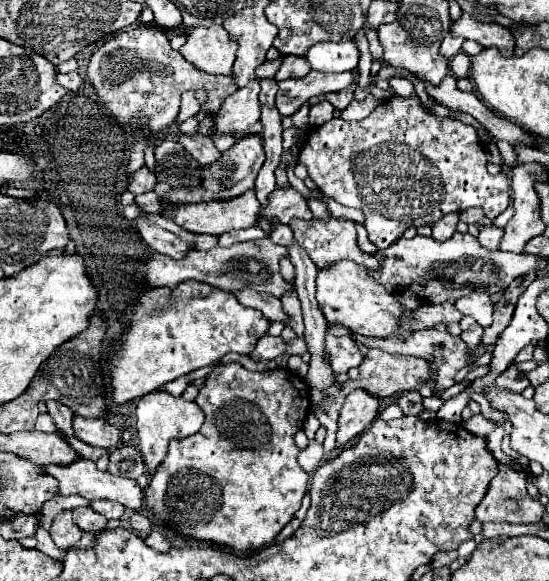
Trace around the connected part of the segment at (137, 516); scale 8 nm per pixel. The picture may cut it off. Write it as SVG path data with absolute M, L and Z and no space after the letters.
M132 513L130 525L138 533L150 533L152 531L152 523L150 523L150 519L144 513Z

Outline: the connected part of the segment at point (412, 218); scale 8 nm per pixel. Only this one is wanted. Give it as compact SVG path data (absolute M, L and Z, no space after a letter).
M394 95L386 103L380 103L362 121L348 123L344 119L330 119L320 127L312 127L306 141L302 143L298 163L306 165L308 177L324 195L336 199L342 205L364 211L364 227L368 231L368 239L378 249L386 249L408 227L434 225L434 221L442 219L450 211L482 207L486 217L494 219L510 205L510 181L506 173L488 173L488 159L478 131L454 117L436 117L428 113L420 105L418 95Z

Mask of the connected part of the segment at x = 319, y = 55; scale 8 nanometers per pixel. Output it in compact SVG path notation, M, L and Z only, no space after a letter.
M352 41L348 43L314 43L306 59L312 69L322 73L352 71L358 65L358 49Z

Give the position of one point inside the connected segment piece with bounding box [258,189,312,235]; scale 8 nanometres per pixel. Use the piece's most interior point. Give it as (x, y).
(283, 204)

